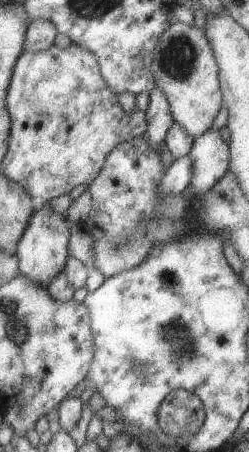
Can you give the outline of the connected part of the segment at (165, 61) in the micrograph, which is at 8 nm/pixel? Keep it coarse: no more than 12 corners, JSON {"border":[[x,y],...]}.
{"border":[[171,23],[150,54],[154,86],[190,136],[222,106],[202,30]]}

